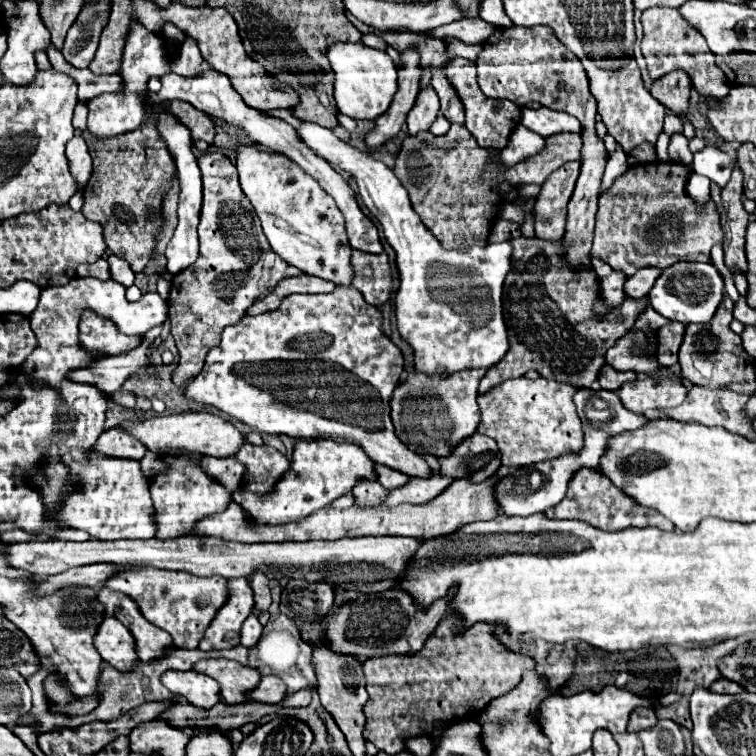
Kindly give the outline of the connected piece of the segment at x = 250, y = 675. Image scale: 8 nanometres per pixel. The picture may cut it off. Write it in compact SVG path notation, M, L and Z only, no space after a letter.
M202 659L194 665L194 671L216 679L220 685L222 701L226 703L244 703L244 693L254 689L260 681L260 673L256 669L230 659Z

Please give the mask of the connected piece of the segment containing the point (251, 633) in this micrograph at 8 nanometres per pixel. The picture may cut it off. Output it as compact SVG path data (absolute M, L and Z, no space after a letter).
M250 613L248 619L242 625L242 645L244 647L256 645L258 639L260 639L260 635L262 635L262 625L258 621L258 615L256 613Z

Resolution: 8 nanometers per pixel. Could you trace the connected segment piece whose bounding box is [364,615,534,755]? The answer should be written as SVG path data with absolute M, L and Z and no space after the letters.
M448 615L426 639L420 653L408 655L408 657L366 659L364 675L366 675L366 689L370 693L370 699L364 705L364 715L366 715L364 737L372 741L380 751L394 755L406 749L410 727L414 729L414 735L426 735L428 731L434 729L434 721L452 723L452 721L468 719L476 715L478 711L482 711L492 699L514 689L520 683L522 673L528 669L534 669L534 661L530 657L508 651L504 645L500 645L492 637L492 631L494 631L494 625L488 625L488 623L476 623L470 629L462 629L458 619Z

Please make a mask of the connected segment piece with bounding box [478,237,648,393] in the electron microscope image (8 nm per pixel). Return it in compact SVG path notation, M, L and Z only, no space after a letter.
M518 237L512 245L514 263L504 281L502 295L502 313L510 337L510 349L504 361L490 367L480 379L478 391L486 393L506 379L522 377L528 369L538 371L538 375L546 379L590 387L604 365L606 349L610 349L614 341L634 325L642 309L646 309L648 299L626 299L612 309L608 317L602 317L600 323L594 315L594 305L602 299L598 277L592 267L578 271L566 265L564 239L540 241L540 237Z

